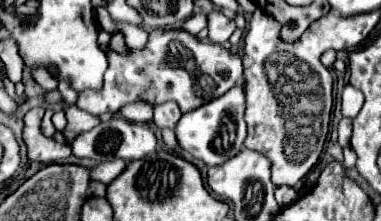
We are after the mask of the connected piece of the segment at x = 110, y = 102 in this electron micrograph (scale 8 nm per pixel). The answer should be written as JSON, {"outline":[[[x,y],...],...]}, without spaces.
{"outline":[[[155,29],[149,33],[149,41],[143,49],[127,47],[127,53],[123,55],[107,49],[107,59],[109,67],[101,91],[81,91],[77,99],[77,107],[91,115],[117,113],[125,105],[141,101],[149,105],[175,101],[181,113],[185,113],[221,97],[243,77],[241,59],[229,49],[199,41],[197,37],[175,29]]]}

